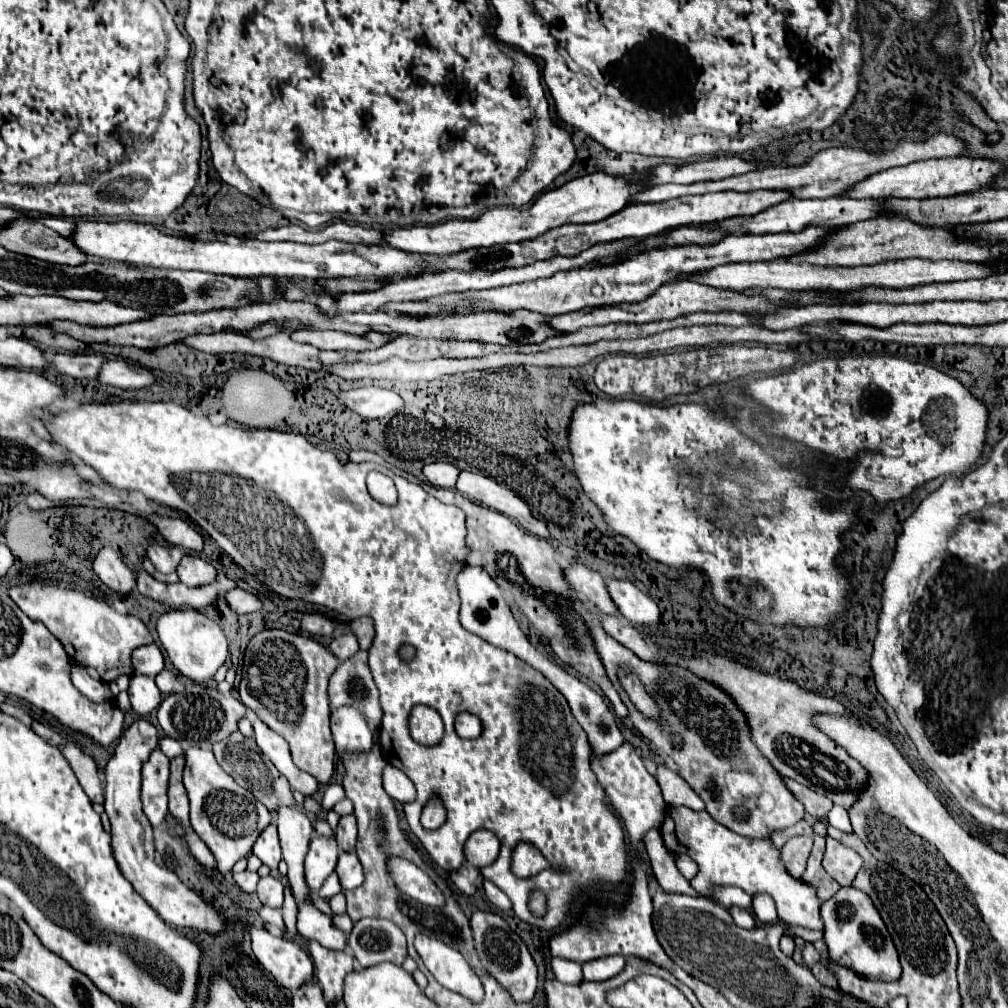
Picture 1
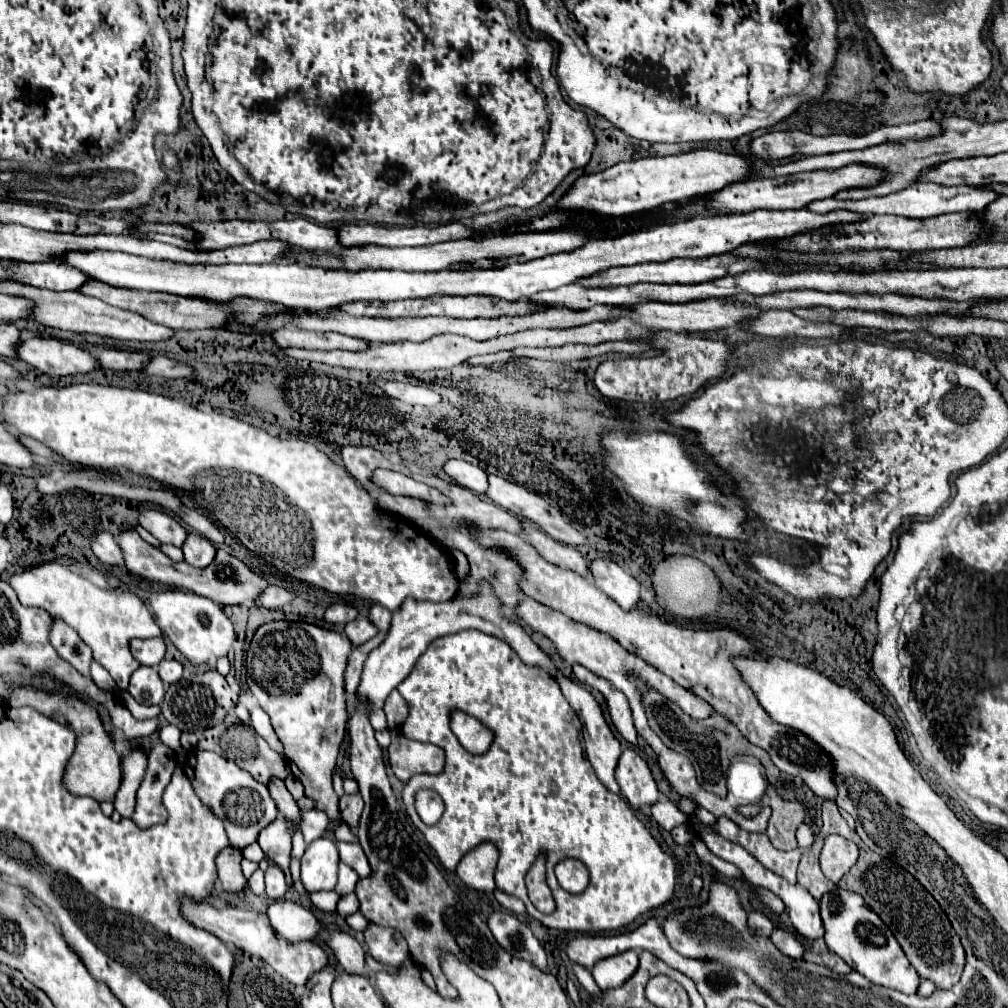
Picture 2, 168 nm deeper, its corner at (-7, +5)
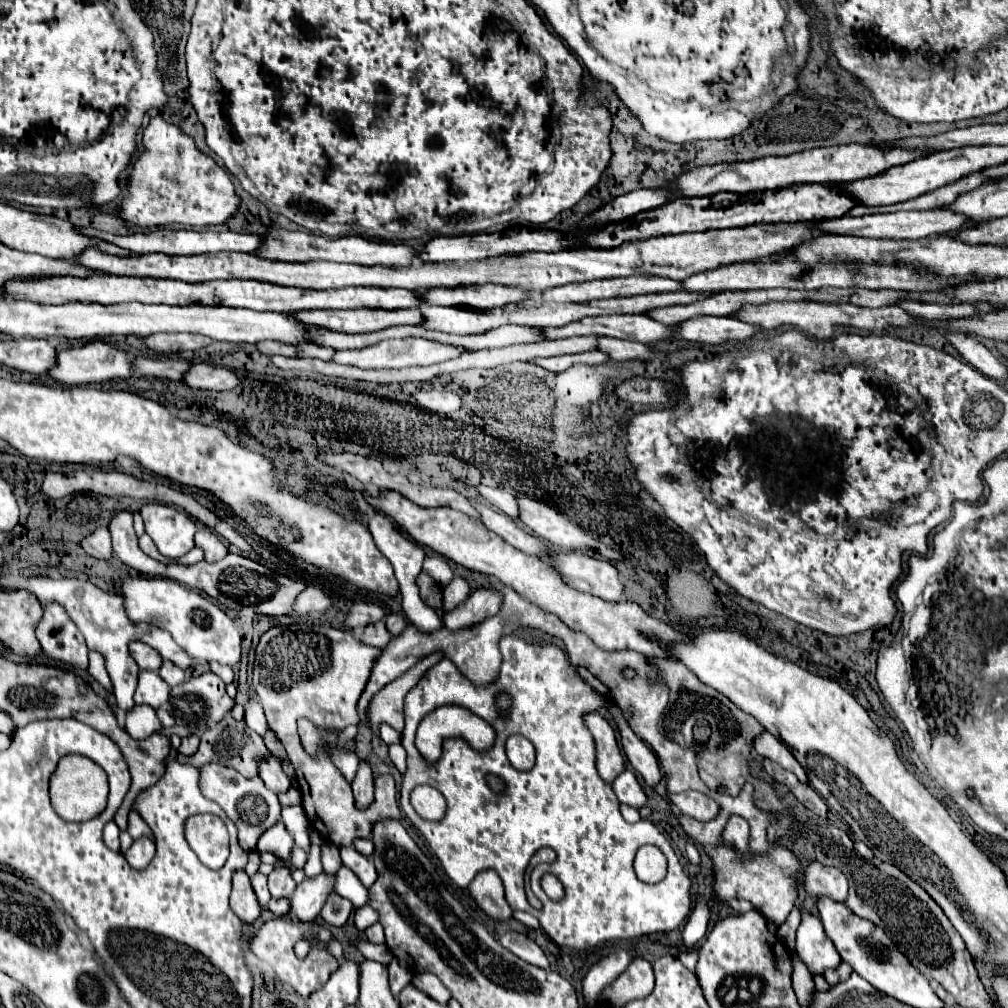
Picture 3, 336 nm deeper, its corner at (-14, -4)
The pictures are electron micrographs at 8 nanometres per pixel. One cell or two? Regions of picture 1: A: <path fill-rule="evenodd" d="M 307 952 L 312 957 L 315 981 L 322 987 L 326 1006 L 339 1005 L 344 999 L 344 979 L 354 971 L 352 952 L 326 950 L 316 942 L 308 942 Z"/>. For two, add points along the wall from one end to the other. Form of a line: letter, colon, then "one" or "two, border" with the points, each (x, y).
A: one

